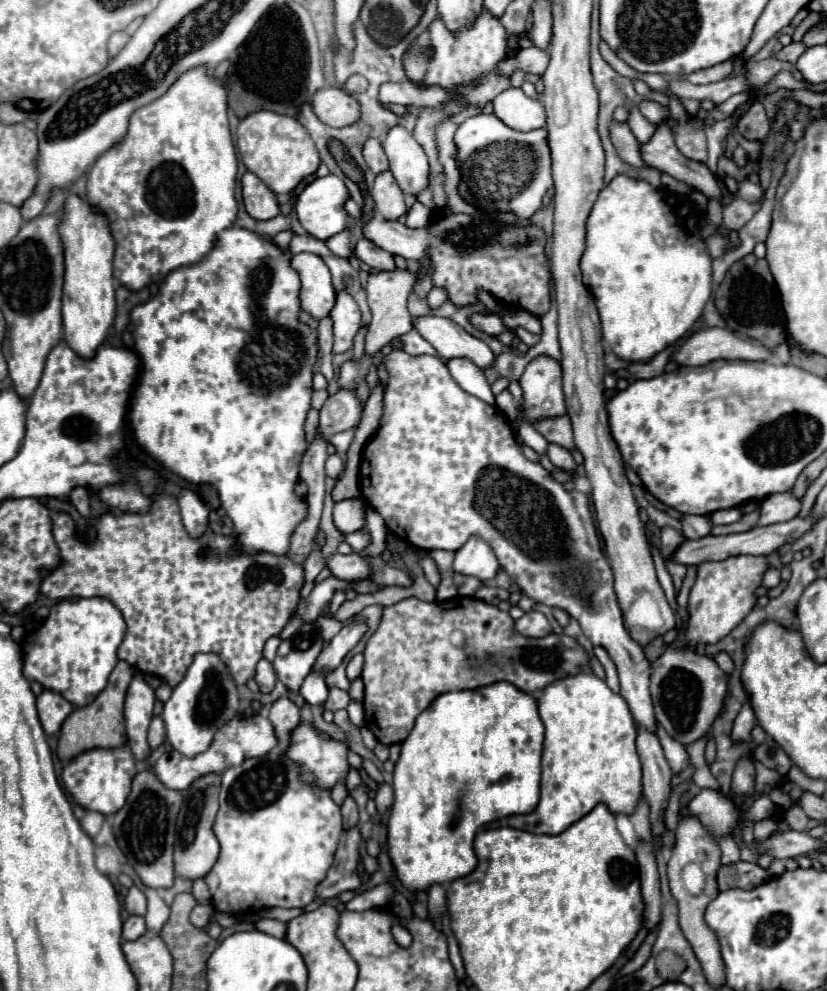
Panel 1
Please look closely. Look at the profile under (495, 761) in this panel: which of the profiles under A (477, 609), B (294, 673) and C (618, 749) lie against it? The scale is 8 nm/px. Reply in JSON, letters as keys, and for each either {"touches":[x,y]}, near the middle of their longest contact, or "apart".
{"A":{"touches":[468,689]},"B":"apart","C":{"touches":[540,762]}}

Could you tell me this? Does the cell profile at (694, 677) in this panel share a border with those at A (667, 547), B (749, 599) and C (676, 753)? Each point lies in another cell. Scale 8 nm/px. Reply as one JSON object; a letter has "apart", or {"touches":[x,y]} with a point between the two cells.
{"A":"apart","B":{"touches":[681,648]},"C":{"touches":[670,736]}}

